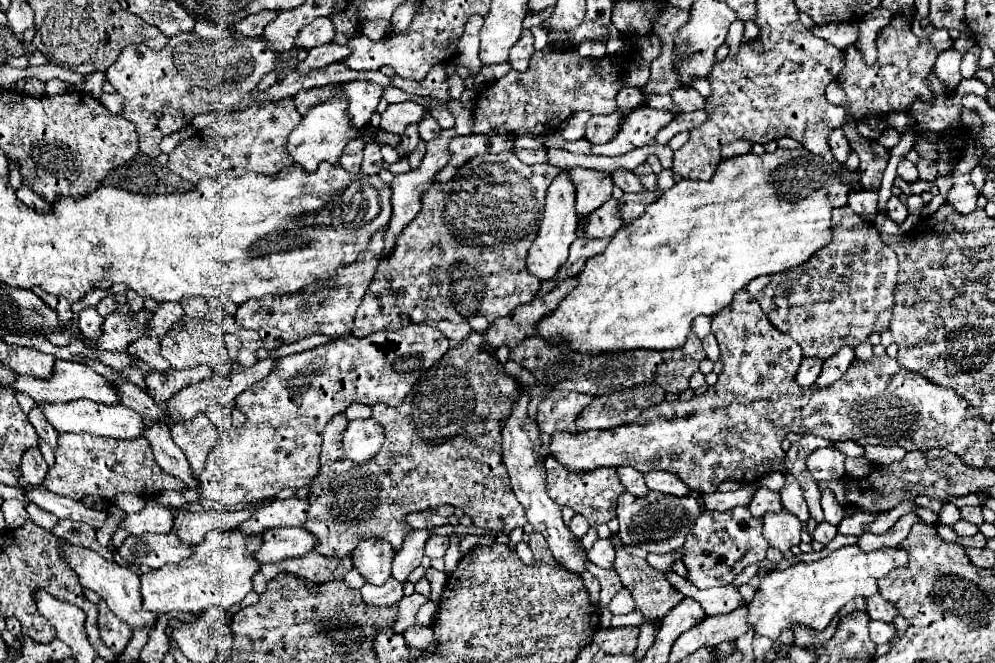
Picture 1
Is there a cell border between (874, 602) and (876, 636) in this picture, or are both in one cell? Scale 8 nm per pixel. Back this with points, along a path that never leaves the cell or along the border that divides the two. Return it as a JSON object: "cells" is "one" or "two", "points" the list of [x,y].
{"cells":"two","points":[[871,620],[878,620],[883,621],[884,623],[894,624]]}

